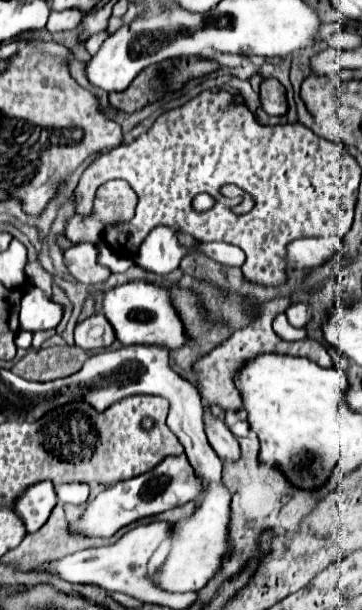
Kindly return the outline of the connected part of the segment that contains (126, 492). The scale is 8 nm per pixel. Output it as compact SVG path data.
M185 454L167 456L153 470L149 470L137 478L121 480L121 482L113 484L111 488L105 488L93 502L87 504L85 514L77 522L71 522L71 532L85 534L85 536L111 536L119 528L123 528L139 518L155 516L169 508L195 500L203 492L201 488L205 488L205 484L201 478L197 478L197 474L193 472L193 466L189 464Z

